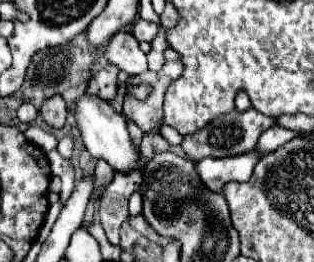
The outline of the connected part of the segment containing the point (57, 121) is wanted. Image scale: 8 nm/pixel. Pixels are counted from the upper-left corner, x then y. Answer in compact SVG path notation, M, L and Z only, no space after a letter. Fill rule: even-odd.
M58 94L48 98L48 100L44 100L44 104L40 108L40 116L50 128L62 128L64 122L66 122L66 114L68 114L66 102Z

